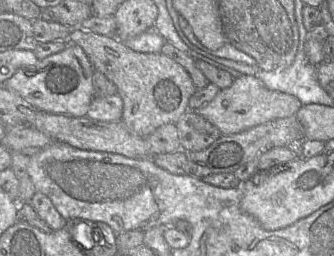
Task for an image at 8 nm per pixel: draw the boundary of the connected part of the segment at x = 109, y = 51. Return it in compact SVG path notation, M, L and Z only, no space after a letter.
M72 28L68 43L80 46L94 70L104 74L115 85L123 101L121 121L136 135L145 138L161 125L176 123L189 109L189 98L197 88L188 72L161 52L136 52L115 36L81 28Z

